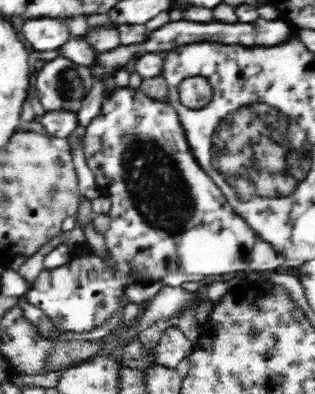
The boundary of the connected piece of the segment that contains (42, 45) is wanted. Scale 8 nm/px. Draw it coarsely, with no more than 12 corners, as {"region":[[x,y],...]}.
{"region":[[25,20],[32,51],[53,51],[72,38],[64,20]]}

